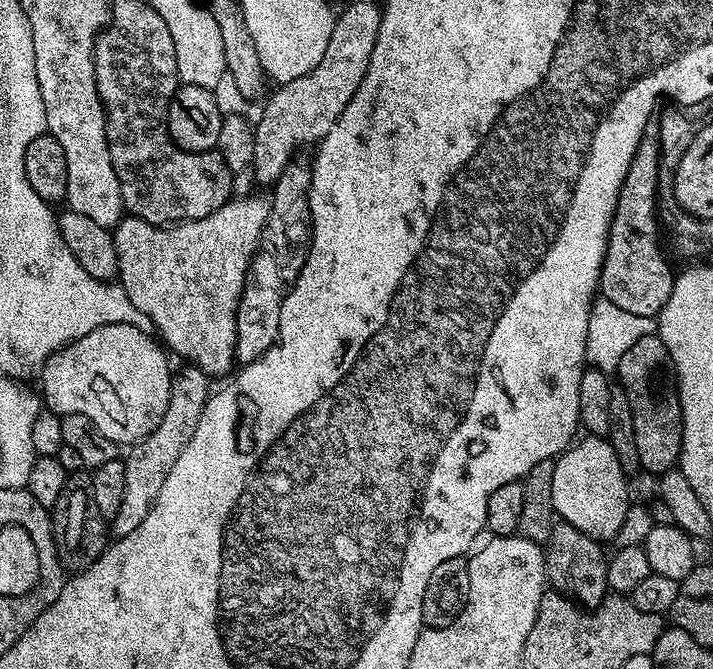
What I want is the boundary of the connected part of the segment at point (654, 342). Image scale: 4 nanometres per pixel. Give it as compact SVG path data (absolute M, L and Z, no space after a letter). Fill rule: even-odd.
M653 334L634 342L626 354L622 354L622 362L618 369L618 384L624 388L626 398L630 402L630 413L633 415L634 440L638 446L640 467L646 473L673 471L679 465L682 450L682 406L680 405L680 381L676 378L676 367L670 358L670 350L660 341L659 335Z

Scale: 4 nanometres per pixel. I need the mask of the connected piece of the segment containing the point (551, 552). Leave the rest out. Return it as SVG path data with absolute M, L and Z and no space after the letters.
M558 522L552 527L552 533L544 548L544 570L546 580L555 591L573 599L577 604L591 610L597 608L603 602L605 596L609 595L608 587L608 561L609 557L604 556L601 541L590 538L586 534L582 534L582 530L578 530L574 526Z

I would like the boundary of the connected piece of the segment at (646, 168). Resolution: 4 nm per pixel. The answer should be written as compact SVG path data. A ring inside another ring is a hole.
M653 118L646 122L640 145L624 179L616 203L616 212L612 215L612 229L608 232L608 253L604 255L598 289L603 299L614 302L614 306L627 310L629 314L642 314L653 318L659 317L660 311L666 306L674 283L674 271L672 272L672 264L668 261L669 253L666 248L664 253L664 248L660 245L660 236L662 240L662 225L658 215L660 154L660 122L659 119Z

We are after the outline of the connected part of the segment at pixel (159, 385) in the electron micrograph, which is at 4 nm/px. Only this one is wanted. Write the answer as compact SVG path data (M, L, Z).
M136 324L98 326L98 330L90 330L90 334L59 348L44 363L44 370L38 376L39 391L45 405L68 404L67 414L82 414L82 418L90 418L96 429L116 445L131 446L143 436L150 435L158 422L162 422L162 414L166 414L174 375L173 369L168 369L168 359L169 353L161 343L154 338L151 340Z

